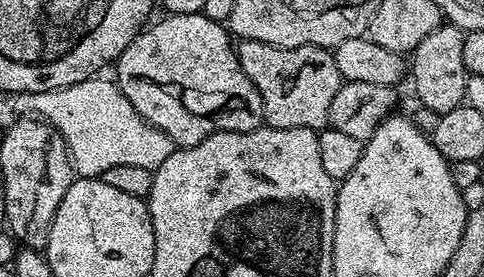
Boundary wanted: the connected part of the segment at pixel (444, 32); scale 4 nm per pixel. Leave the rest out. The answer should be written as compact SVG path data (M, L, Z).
M443 24L428 34L410 56L410 80L414 82L417 103L442 115L462 106L466 98L468 73L463 60L465 33L451 24Z

